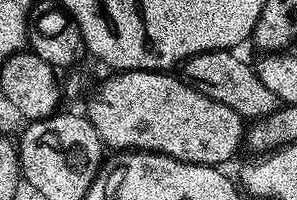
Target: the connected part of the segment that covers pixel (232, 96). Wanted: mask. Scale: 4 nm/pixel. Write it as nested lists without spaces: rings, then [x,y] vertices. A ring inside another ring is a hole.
[[[232,50],[208,51],[186,59],[179,68],[180,78],[199,93],[211,97],[211,101],[219,101],[219,105],[227,105],[227,109],[235,109],[242,120],[264,121],[278,110],[279,101],[263,81],[259,81],[256,70],[249,67]]]

